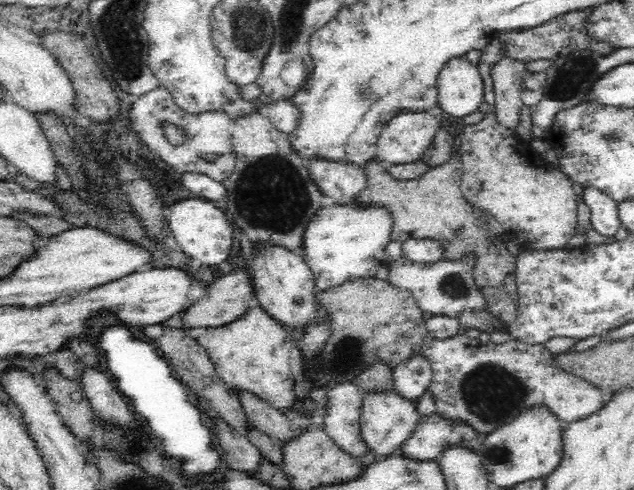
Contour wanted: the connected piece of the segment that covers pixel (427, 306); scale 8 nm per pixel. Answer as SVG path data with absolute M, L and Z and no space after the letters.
M475 252L464 253L454 260L441 260L435 263L413 263L407 258L399 258L389 264L387 280L402 289L409 289L421 311L431 315L445 315L457 319L463 311L485 311L487 300L475 286L473 269L477 263Z

